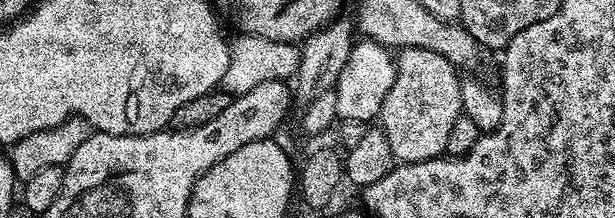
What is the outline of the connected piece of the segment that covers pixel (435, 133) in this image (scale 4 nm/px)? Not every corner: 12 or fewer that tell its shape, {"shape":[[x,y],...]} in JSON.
{"shape":[[405,48],[377,117],[396,161],[446,153],[460,73]]}

